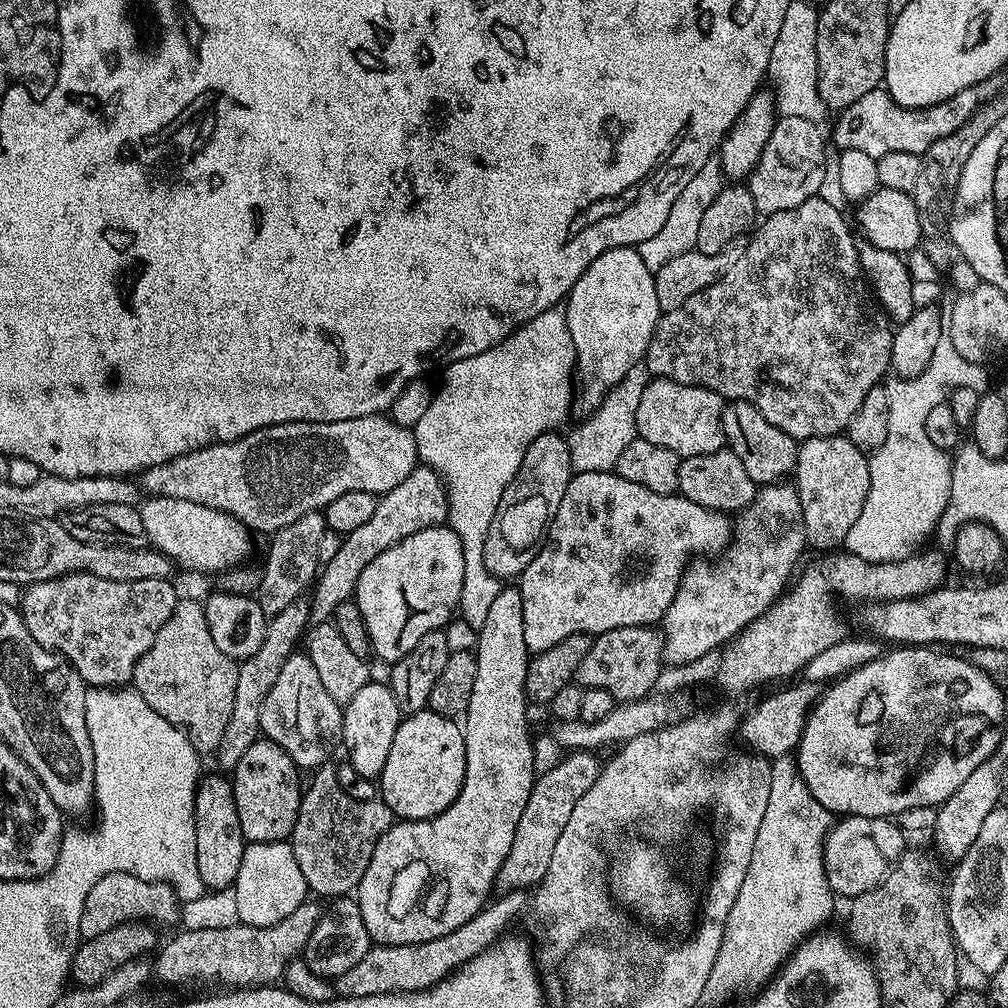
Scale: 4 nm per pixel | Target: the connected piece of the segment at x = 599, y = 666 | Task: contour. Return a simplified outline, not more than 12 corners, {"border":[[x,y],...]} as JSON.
{"border":[[656,626],[593,639],[575,683],[643,700],[665,667]]}

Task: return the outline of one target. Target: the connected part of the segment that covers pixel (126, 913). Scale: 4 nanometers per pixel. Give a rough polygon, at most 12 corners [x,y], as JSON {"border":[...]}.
{"border":[[125,872],[98,878],[80,919],[84,940],[131,920],[175,925],[168,884]]}

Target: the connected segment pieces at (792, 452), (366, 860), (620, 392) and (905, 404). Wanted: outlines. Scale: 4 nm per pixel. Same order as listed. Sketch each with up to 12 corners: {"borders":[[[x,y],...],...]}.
{"borders":[[[750,402],[725,403],[727,447],[756,485],[795,473],[798,442]],[[315,769],[290,837],[309,893],[355,893],[392,811]],[[636,363],[568,434],[575,471],[611,471],[652,379]],[[886,384],[890,431],[843,547],[917,555],[948,505],[952,456]]]}

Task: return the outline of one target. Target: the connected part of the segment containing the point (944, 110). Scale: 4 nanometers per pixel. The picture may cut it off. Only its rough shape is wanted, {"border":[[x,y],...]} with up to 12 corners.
{"border":[[997,74],[925,108],[883,87],[843,109],[840,152],[921,154],[1005,91]]}

